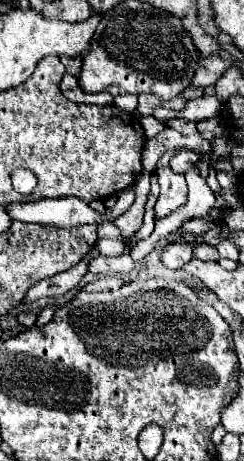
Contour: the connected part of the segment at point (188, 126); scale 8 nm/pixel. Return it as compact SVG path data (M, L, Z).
M170 119L170 121L166 121L166 127L178 131L182 135L196 133L196 123L194 121L188 121L188 119Z

